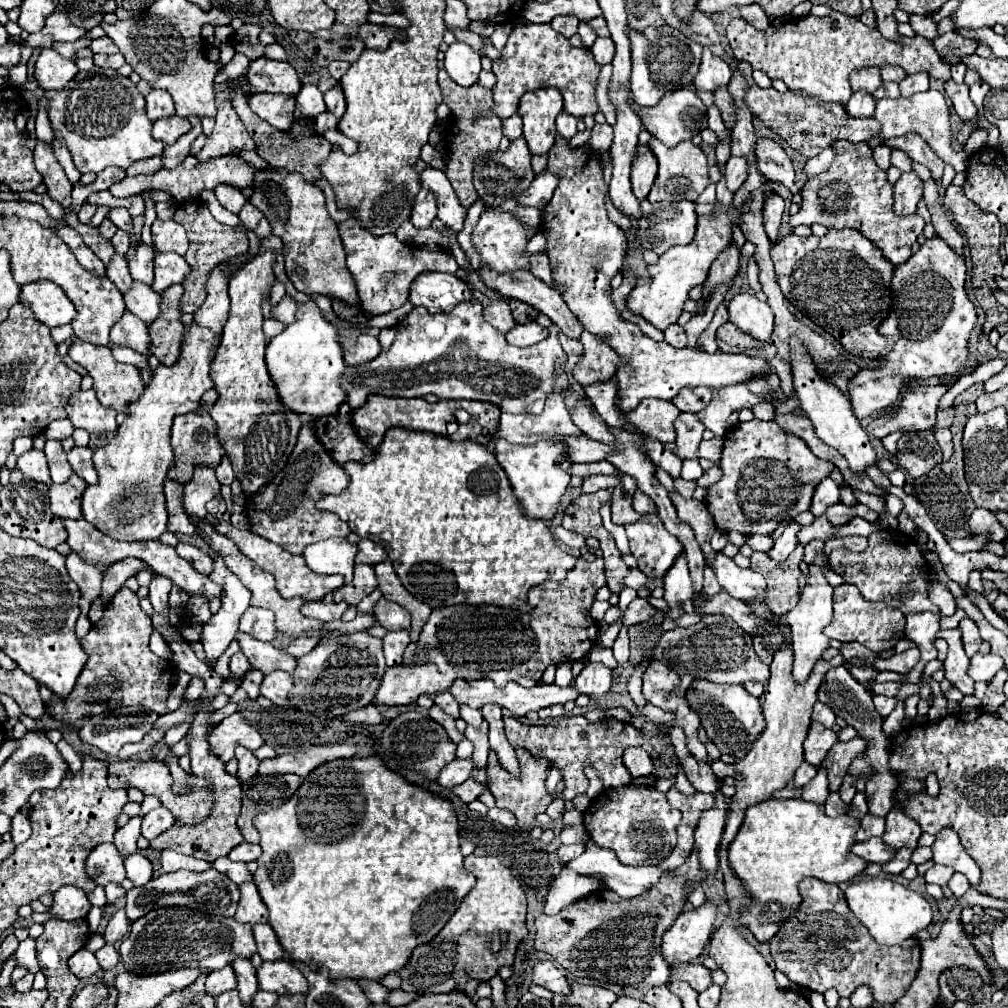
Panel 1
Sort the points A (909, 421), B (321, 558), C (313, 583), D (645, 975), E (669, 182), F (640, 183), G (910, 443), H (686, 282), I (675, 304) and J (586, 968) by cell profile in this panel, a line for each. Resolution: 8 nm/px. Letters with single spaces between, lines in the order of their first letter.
A
B
C
D J
E
F
G
H I

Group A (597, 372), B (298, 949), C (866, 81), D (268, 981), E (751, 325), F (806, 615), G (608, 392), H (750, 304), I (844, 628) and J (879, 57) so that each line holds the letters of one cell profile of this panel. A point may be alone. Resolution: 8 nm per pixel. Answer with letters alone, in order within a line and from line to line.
A
B
C
D
E H
F
G
I
J

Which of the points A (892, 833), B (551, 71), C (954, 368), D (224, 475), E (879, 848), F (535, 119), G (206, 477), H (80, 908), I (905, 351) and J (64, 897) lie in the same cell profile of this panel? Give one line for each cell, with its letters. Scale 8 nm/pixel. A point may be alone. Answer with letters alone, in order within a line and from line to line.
A
B
C I
D
E
F
G
H J

